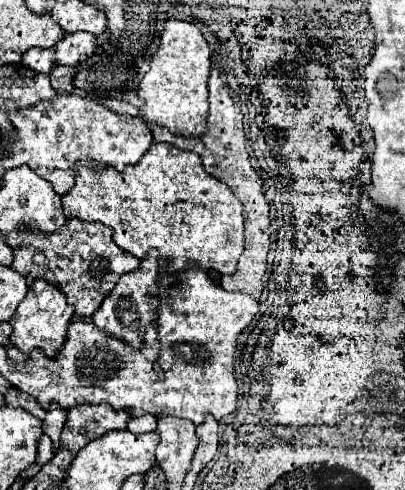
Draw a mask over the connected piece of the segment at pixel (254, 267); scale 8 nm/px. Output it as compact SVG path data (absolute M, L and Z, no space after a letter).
M244 247L244 253L238 261L238 269L234 275L222 277L222 289L226 291L238 291L246 293L254 299L260 299L262 277L266 273L266 261L262 247Z

